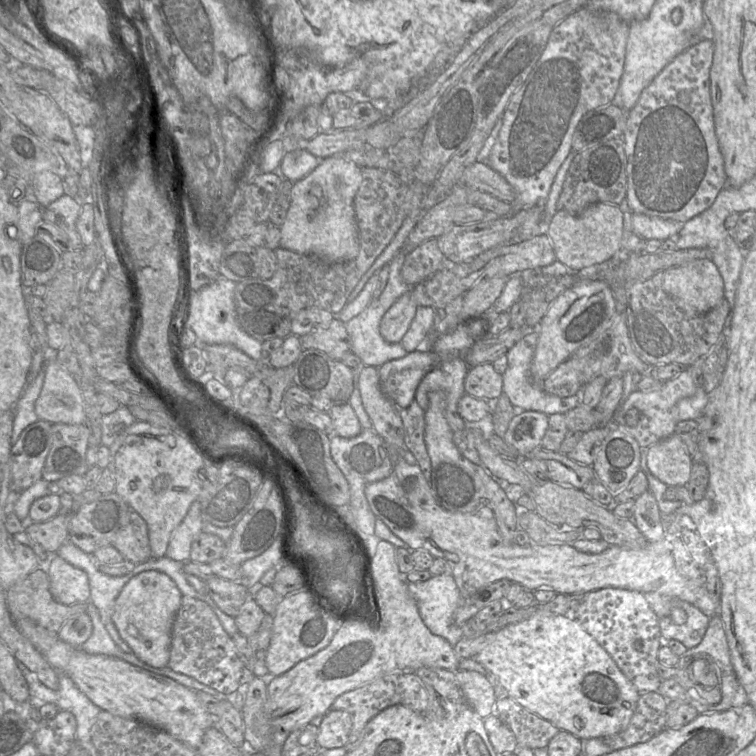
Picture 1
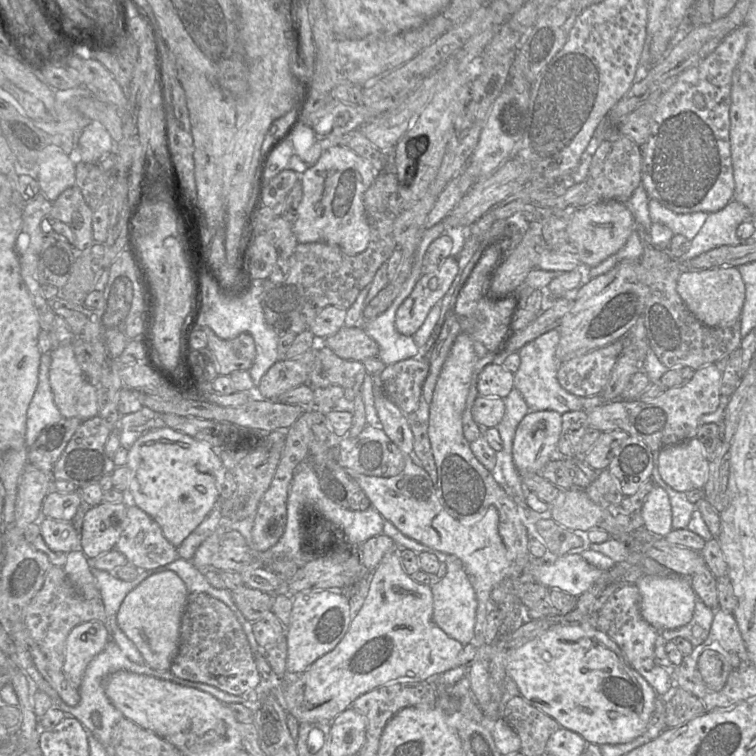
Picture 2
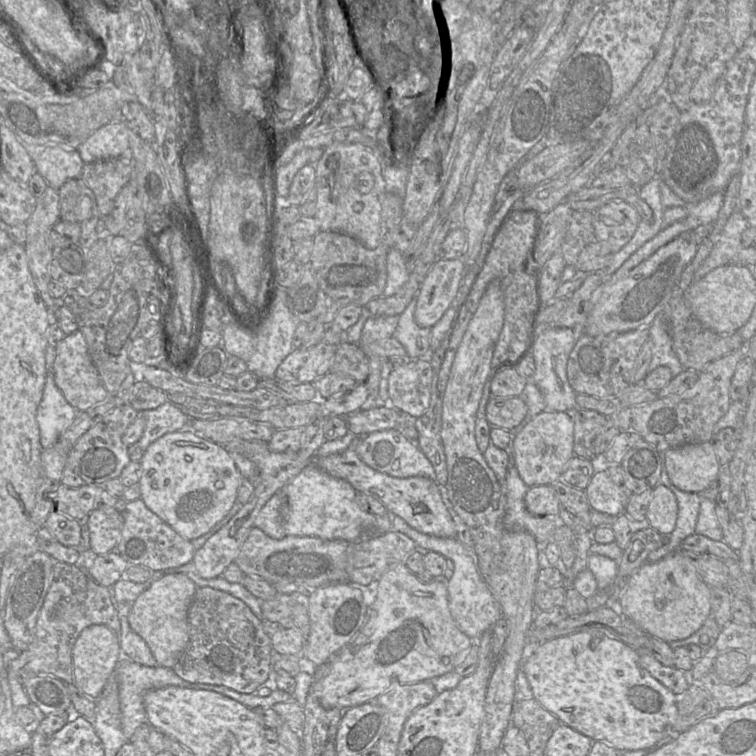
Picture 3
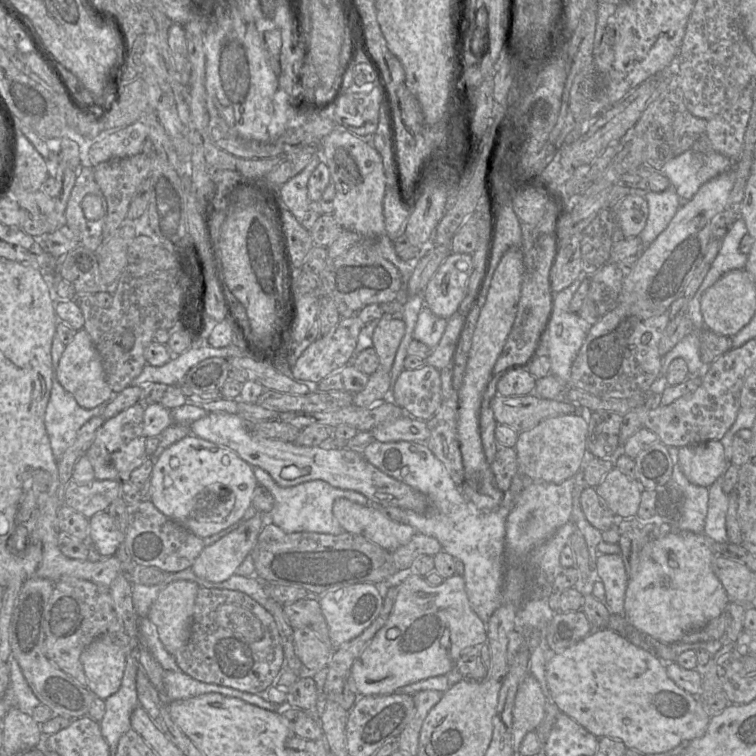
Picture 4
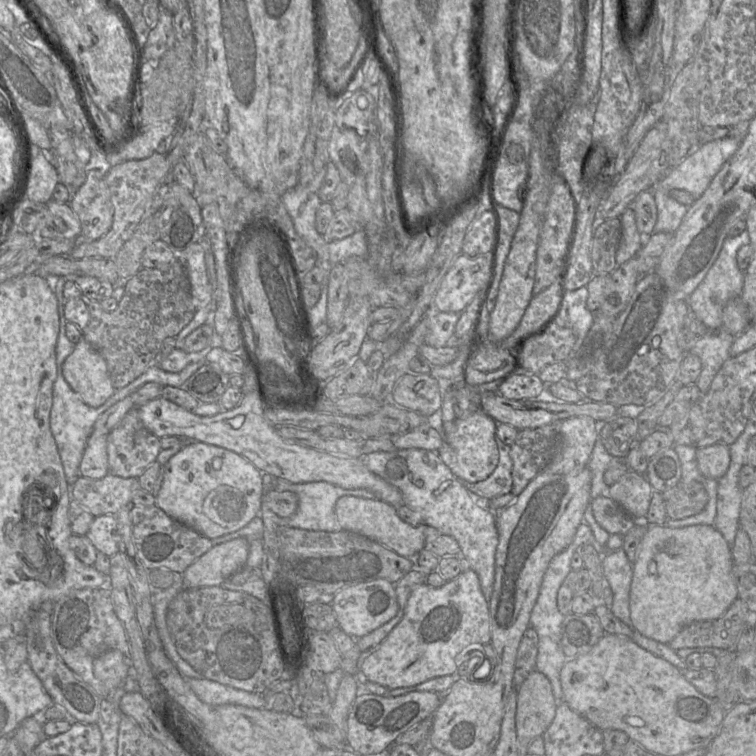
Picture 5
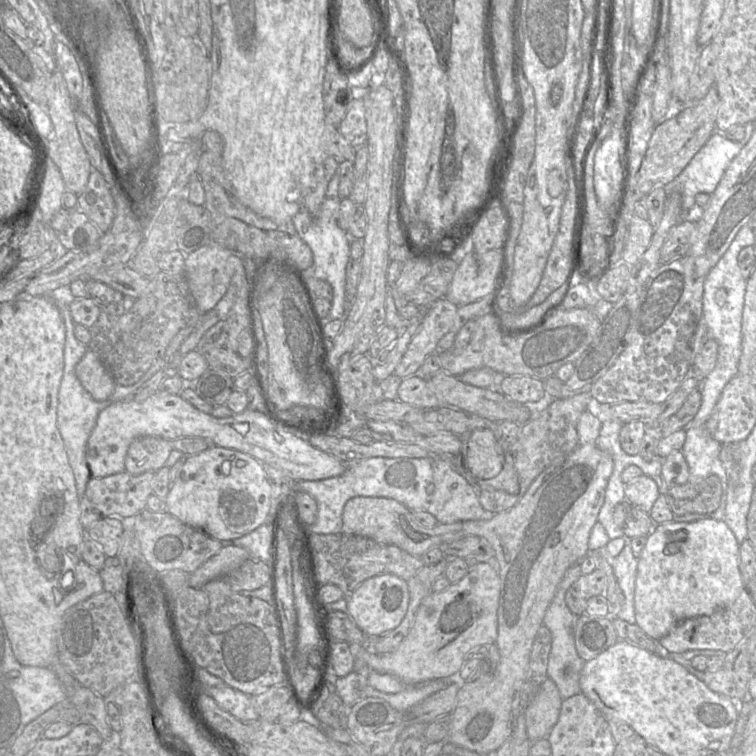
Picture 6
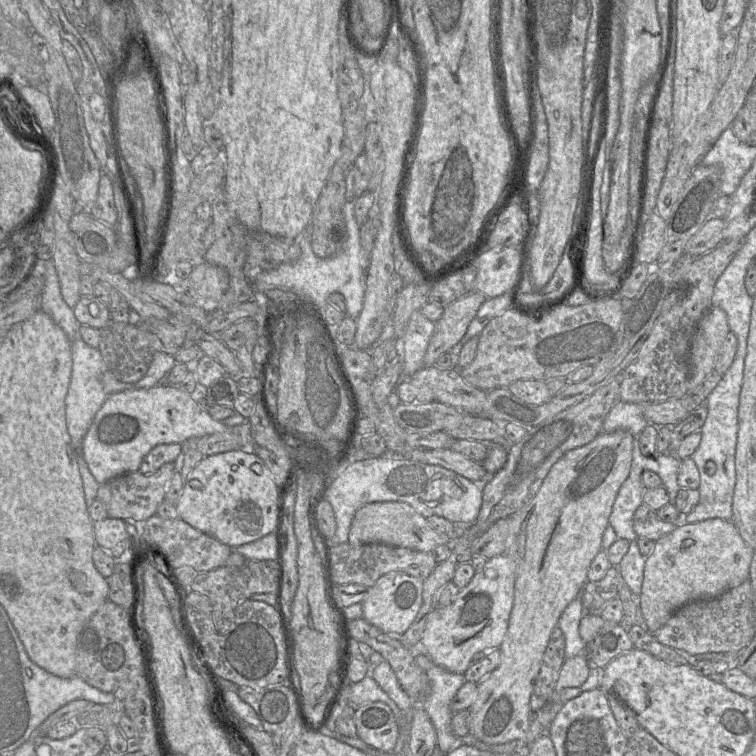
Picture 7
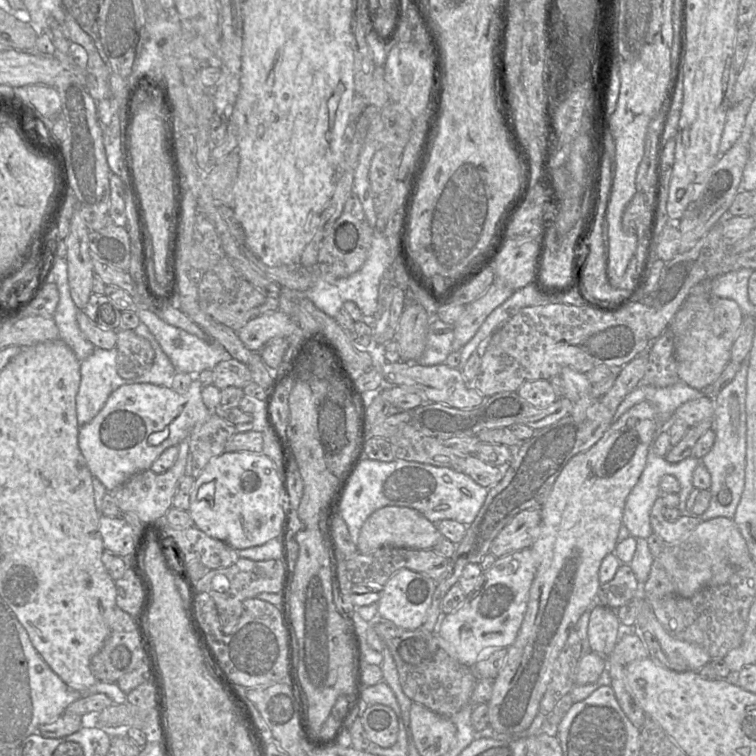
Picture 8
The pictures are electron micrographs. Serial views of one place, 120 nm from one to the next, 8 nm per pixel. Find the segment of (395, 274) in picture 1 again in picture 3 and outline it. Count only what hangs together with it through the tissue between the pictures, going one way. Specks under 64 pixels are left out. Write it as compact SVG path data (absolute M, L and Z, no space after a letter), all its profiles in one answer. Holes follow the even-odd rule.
M416 298L412 299L399 315L393 336L406 350L411 359L419 359L427 352L431 342L431 329L419 326L414 320Z

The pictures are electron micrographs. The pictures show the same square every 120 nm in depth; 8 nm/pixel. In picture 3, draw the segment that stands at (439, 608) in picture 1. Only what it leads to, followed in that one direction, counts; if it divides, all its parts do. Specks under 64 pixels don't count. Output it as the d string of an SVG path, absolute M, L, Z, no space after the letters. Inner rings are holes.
M400 518L400 520L409 529L431 539L430 541L432 542L426 542L426 546L430 546L426 549L436 551L453 562L453 574L446 582L451 615L458 628L464 634L472 639L479 639L487 629L489 629L498 619L503 617L503 612L500 604L483 580L471 553L457 537L442 538L423 534L410 527L402 518Z

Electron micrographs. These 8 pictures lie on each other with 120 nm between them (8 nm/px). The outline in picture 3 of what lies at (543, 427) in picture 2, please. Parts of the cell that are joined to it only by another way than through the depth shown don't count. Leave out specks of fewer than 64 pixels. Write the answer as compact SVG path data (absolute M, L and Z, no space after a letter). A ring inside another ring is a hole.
M543 411L513 436L515 467L528 487L550 485L560 480L566 464L574 456L574 422L566 412Z

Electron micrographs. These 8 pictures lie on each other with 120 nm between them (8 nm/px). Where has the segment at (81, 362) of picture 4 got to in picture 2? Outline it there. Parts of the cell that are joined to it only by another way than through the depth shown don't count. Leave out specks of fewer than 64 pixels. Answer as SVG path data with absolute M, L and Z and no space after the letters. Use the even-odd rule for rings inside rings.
M59 345L50 356L50 387L63 418L84 421L98 415L96 390L82 371L72 345Z

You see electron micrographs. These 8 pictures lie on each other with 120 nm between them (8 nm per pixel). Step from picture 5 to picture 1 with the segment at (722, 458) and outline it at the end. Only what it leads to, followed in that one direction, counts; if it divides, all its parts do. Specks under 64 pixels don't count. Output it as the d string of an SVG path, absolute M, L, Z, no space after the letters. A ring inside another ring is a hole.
M672 435L647 449L647 466L660 482L668 487L686 487L693 460L683 441Z

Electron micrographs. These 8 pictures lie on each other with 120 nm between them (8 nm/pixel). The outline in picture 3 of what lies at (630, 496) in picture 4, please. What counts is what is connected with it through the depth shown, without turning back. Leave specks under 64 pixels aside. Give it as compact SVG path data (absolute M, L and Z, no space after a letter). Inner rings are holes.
M606 471L595 472L584 491L592 509L615 517L625 513L630 495L624 494Z

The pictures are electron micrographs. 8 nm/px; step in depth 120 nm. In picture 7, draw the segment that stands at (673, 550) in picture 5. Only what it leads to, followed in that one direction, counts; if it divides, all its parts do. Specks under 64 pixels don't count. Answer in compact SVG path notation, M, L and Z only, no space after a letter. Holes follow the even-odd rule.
M710 518L678 526L656 541L653 553L646 558L640 593L640 607L650 633L661 628L670 616L683 605L696 600L715 598L739 586L749 578L753 549L742 539L732 521Z

